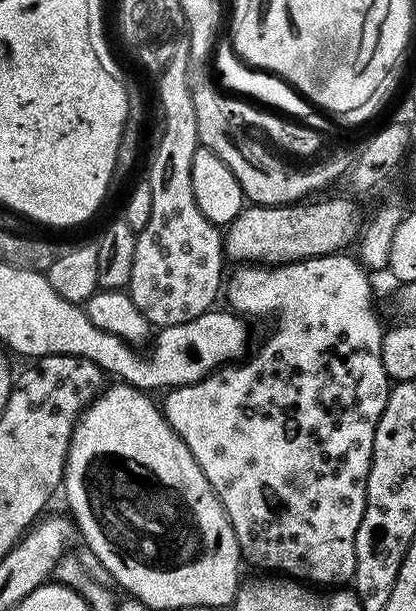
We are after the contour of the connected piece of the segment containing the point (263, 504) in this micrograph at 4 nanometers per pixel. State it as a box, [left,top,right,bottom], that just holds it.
[162,253,390,585]

